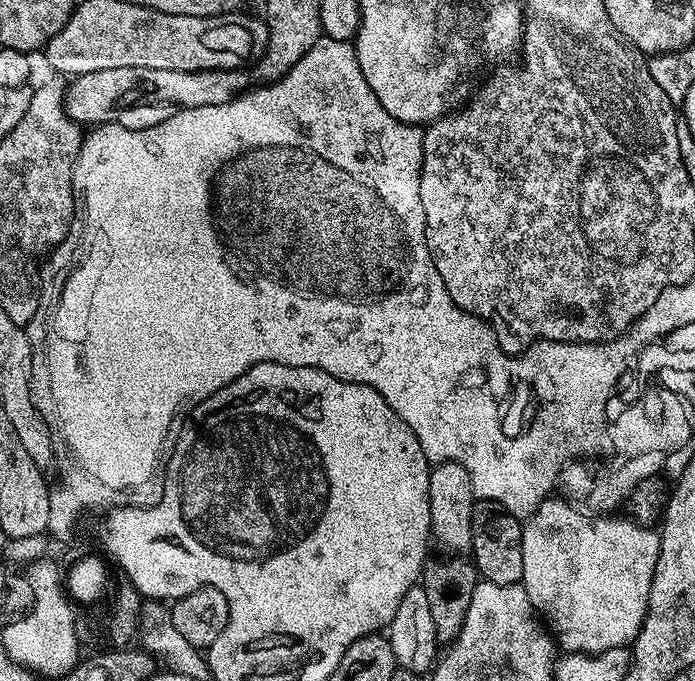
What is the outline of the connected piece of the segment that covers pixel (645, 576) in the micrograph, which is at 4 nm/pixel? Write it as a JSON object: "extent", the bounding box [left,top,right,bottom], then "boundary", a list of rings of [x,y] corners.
{"extent":[522,498,660,654],"boundary":[[[546,498],[538,506],[534,515],[523,521],[522,527],[522,581],[530,602],[534,605],[537,613],[542,614],[543,623],[554,637],[555,643],[564,647],[565,653],[586,652],[595,654],[605,652],[611,648],[623,648],[635,641],[636,635],[640,632],[642,622],[646,618],[648,599],[650,598],[650,582],[654,574],[654,566],[658,562],[658,550],[660,549],[660,534],[655,527],[645,526],[631,518],[623,520],[620,514],[609,514],[606,516],[589,516],[586,512],[579,512],[563,498]]]}

